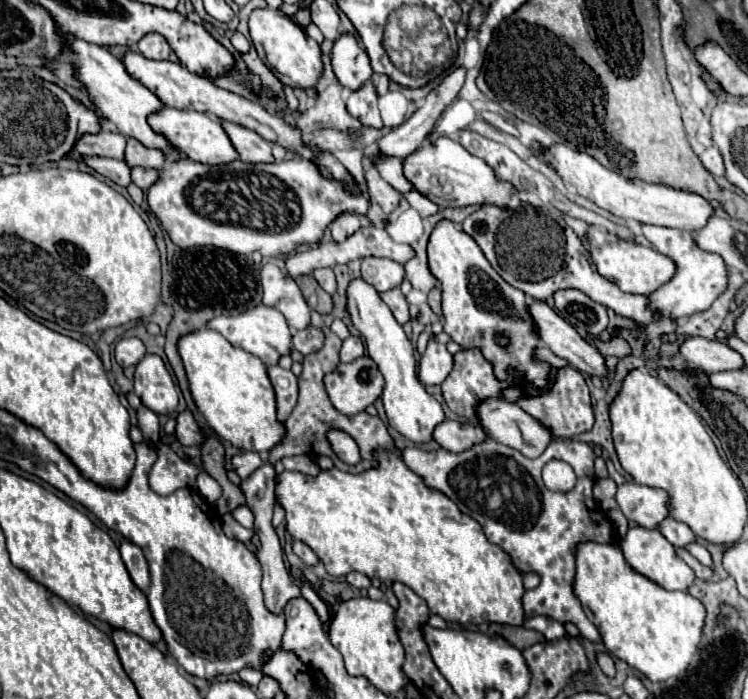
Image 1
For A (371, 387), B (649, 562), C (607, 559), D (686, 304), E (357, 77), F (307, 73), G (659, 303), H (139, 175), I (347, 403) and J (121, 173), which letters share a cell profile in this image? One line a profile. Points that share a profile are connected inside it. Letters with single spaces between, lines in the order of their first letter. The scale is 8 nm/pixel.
A I
B
C
D G
E
F
H
J

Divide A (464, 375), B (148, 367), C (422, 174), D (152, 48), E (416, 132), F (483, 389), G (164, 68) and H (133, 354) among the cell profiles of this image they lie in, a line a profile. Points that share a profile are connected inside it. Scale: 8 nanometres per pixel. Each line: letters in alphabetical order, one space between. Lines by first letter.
A F
B
C
D
E
G
H

